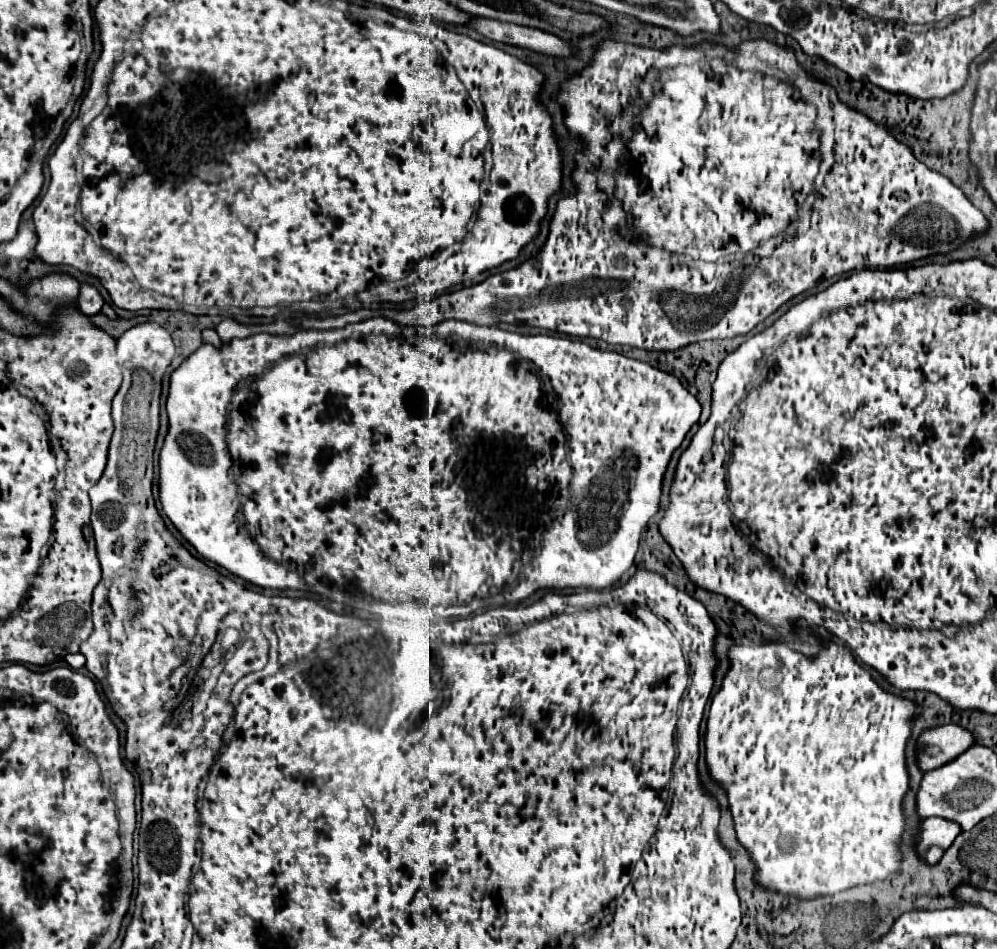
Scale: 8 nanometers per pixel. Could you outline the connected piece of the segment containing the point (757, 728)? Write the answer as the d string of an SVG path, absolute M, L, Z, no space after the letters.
M771 641L765 645L751 647L731 647L727 651L729 671L723 677L721 689L715 693L707 717L705 731L705 761L709 775L715 783L719 783L729 801L729 811L733 817L737 841L747 849L751 861L755 865L755 881L759 887L767 891L777 891L781 895L791 895L795 899L815 899L825 895L835 895L849 887L867 885L873 881L885 881L887 877L901 871L903 853L899 849L903 829L905 829L905 813L903 799L909 789L909 773L905 763L905 747L911 737L913 721L917 717L917 703L893 695L879 687L879 683L871 677L871 673L855 661L851 651L843 645L823 641L823 651L817 657L805 657L795 653L783 643Z

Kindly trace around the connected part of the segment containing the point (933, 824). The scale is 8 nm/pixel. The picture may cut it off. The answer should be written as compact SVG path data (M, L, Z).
M929 817L921 825L917 853L921 855L921 859L935 865L959 833L961 833L959 823L947 821L947 819L941 819L941 817Z

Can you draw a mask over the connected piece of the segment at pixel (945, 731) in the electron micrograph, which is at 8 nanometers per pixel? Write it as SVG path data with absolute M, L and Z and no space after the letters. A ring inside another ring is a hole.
M943 725L925 731L917 741L917 759L923 771L937 769L957 755L967 751L975 743L971 731L959 725Z

